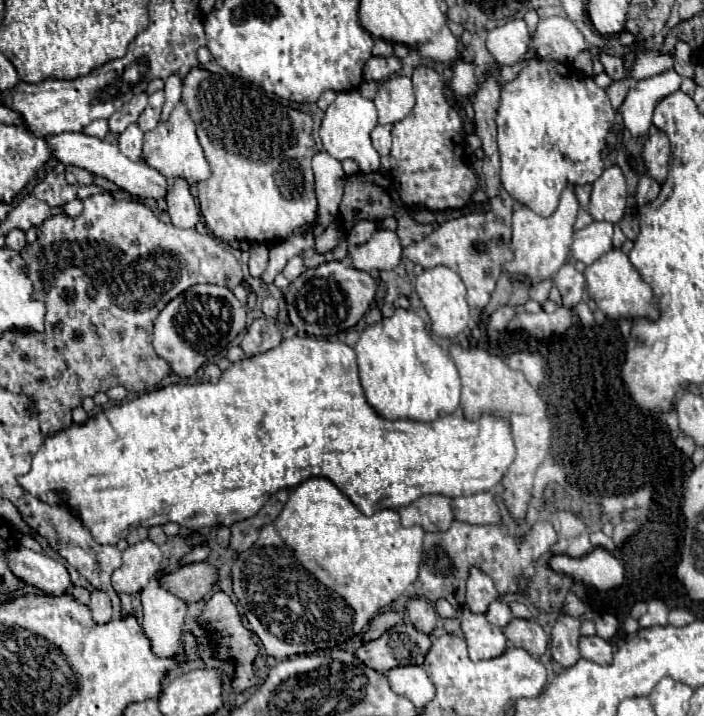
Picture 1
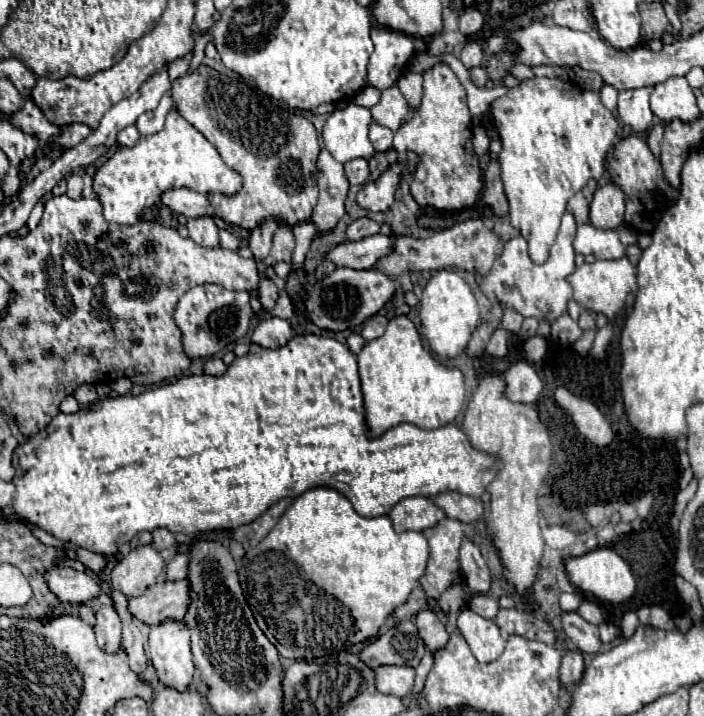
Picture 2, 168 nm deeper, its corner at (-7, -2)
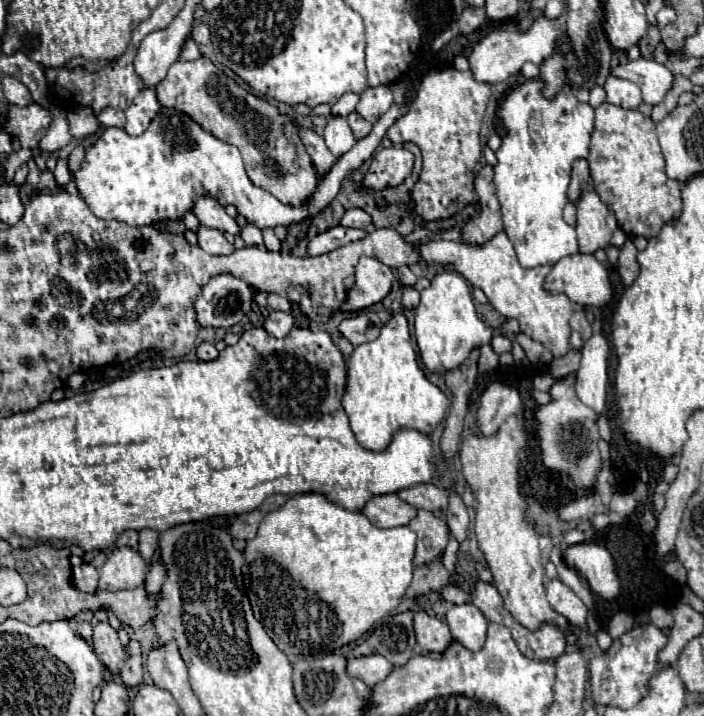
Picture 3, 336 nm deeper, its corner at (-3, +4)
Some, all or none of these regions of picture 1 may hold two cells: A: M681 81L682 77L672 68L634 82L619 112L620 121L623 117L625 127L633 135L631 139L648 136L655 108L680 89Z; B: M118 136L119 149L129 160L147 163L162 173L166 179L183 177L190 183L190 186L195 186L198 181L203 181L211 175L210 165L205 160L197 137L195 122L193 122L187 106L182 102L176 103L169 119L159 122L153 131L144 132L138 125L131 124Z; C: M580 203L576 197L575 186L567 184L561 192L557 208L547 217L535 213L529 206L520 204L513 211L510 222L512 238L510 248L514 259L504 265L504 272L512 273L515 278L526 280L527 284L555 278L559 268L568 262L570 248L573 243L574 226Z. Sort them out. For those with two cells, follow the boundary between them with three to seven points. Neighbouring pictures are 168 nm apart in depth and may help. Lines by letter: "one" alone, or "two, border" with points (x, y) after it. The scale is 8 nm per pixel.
A: one
B: two, border (146, 132), (143, 145), (146, 155), (145, 161)
C: one

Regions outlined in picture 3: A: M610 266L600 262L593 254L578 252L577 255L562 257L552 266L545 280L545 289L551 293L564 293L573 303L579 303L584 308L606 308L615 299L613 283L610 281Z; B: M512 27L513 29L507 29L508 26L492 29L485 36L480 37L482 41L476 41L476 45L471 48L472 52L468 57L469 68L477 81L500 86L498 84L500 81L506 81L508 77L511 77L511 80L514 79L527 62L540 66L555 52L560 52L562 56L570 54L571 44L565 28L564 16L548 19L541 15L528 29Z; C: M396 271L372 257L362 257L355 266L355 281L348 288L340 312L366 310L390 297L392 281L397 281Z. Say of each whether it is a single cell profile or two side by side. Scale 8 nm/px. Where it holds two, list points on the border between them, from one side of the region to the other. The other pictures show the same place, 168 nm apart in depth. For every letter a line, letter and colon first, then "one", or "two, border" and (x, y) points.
A: one
B: one
C: one

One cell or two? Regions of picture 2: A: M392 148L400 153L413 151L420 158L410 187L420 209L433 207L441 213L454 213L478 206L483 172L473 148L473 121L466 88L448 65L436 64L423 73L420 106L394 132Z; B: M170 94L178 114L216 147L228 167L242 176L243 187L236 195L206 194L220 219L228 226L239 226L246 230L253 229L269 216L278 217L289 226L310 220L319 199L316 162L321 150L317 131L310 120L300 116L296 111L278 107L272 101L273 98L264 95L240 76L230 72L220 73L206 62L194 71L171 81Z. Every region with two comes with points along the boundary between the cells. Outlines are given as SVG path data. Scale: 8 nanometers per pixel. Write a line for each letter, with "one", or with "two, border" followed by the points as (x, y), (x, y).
A: one
B: one

